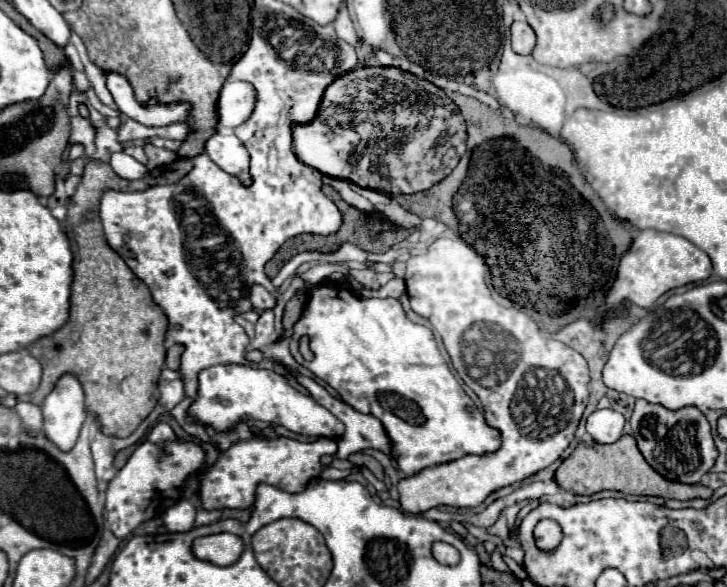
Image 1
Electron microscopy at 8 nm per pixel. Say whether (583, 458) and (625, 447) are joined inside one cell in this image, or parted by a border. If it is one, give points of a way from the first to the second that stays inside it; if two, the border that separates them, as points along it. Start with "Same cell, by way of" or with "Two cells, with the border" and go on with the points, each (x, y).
Same cell, by way of (614, 449)

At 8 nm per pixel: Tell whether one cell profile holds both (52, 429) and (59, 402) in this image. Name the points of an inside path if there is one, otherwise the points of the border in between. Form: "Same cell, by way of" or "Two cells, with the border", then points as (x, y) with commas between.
Same cell, by way of (59, 417)

